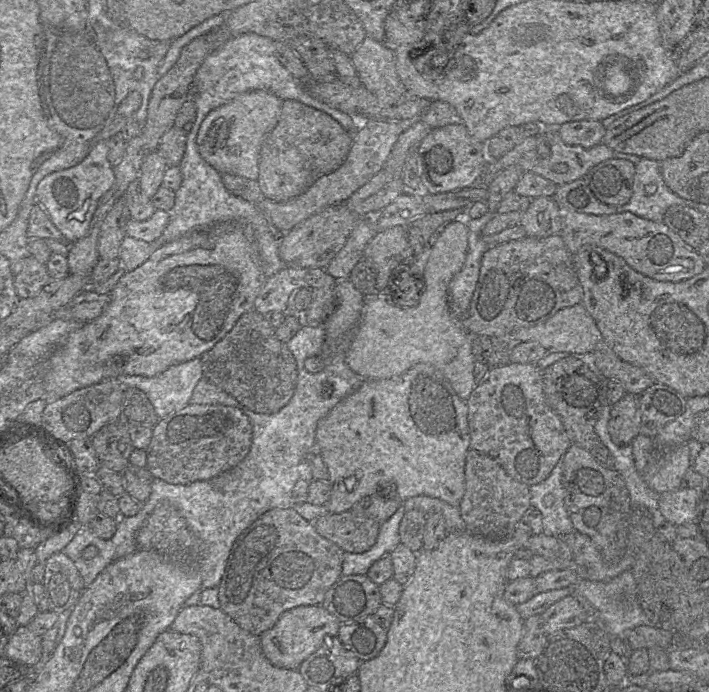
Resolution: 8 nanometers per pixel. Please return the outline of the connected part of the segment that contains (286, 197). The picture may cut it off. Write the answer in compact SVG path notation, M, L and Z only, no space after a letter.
M283 100L280 119L277 125L274 127L274 129L264 139L260 150L259 176L257 182L263 196L266 199L269 199L274 202L286 202L300 196L305 191L307 191L319 178L339 169L346 160L352 144L353 144L353 133L349 133L348 131L346 131L339 122L334 120L328 114L322 111L318 111L312 107L309 107L295 100Z

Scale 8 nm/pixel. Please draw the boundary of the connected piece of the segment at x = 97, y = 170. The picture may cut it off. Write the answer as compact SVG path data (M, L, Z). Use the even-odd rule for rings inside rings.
M97 142L78 165L54 172L38 184L36 202L45 208L51 221L69 244L85 237L99 200L115 182L114 167L108 161L107 142Z

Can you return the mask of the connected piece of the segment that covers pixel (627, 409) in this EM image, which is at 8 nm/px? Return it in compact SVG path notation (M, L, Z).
M625 393L610 410L608 431L618 446L631 445L639 434L639 395Z

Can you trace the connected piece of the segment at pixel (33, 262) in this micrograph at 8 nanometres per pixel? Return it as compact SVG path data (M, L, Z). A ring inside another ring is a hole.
M32 255L14 266L13 275L14 287L19 299L36 296L51 279L46 265L38 262Z

